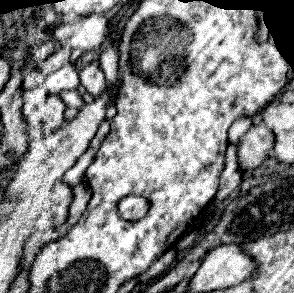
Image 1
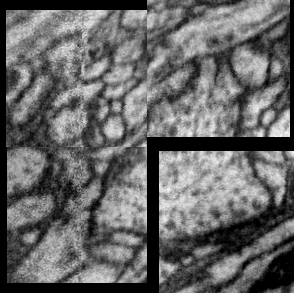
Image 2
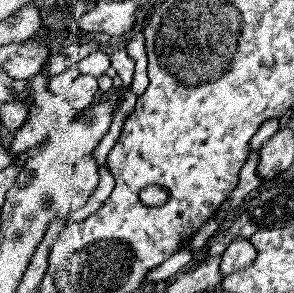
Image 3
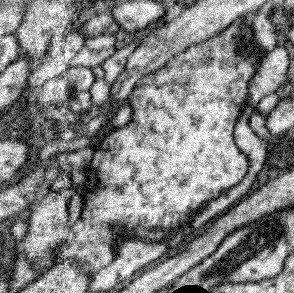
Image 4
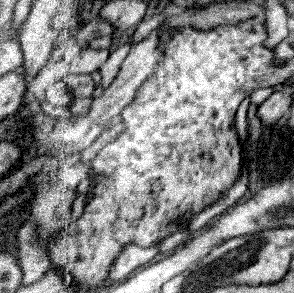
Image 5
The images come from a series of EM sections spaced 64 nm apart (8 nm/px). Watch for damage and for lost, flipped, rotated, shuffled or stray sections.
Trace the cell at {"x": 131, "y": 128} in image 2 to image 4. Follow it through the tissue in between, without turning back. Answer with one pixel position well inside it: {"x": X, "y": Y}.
{"x": 116, "y": 65}

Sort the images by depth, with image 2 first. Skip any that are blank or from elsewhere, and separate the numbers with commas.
2, 4, 5, 1, 3

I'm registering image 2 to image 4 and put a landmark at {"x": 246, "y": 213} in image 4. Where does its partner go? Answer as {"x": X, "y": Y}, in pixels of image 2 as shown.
{"x": 268, "y": 244}

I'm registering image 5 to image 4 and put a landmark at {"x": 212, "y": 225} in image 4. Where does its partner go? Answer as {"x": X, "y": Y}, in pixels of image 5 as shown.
{"x": 210, "y": 226}

